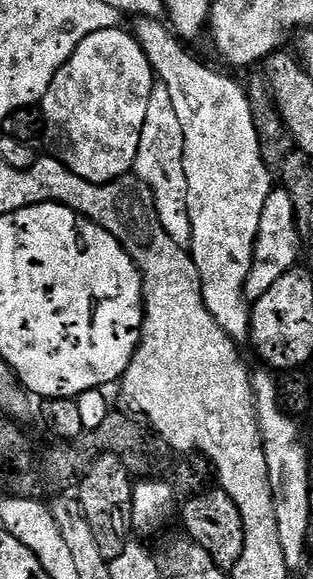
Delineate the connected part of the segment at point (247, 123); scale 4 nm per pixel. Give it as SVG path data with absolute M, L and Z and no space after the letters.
M139 18L134 21L133 35L135 40L145 50L145 58L149 58L151 68L155 71L158 83L167 91L166 103L169 105L173 114L177 114L177 119L181 122L181 134L183 135L183 165L185 166L185 182L187 183L187 209L189 210L189 222L191 223L191 243L189 251L192 260L195 261L199 277L201 278L201 290L203 291L203 301L213 314L213 318L223 329L231 335L232 340L236 342L246 341L249 336L249 304L243 294L243 286L247 281L247 275L255 261L255 239L257 230L261 226L261 210L265 210L265 198L273 190L273 181L271 171L265 166L261 158L261 146L257 138L257 126L253 122L253 110L249 106L249 98L242 83L238 84L235 80L230 80L227 76L222 76L219 72L214 72L211 68L206 68L197 57L191 52L186 52L184 41L176 36L174 31L162 19L159 18Z

